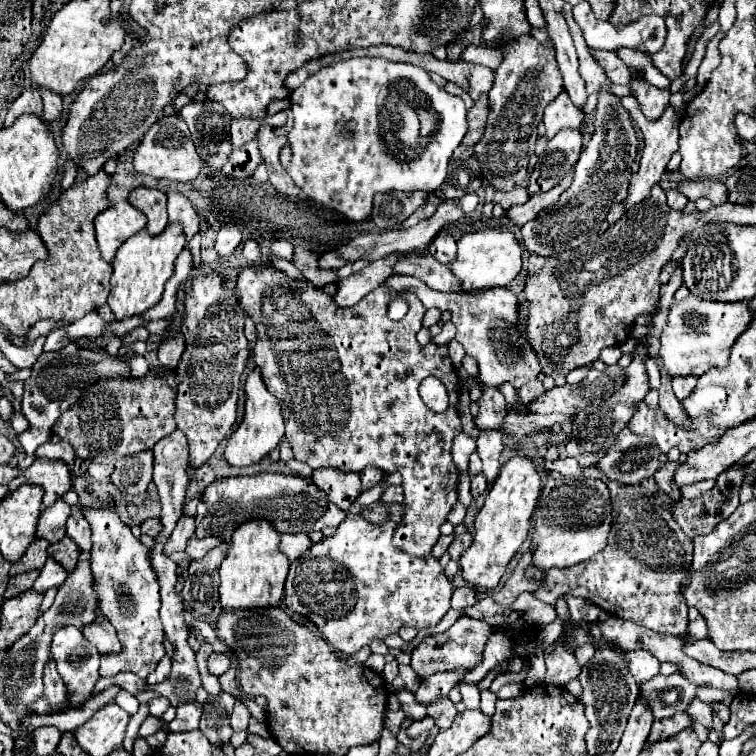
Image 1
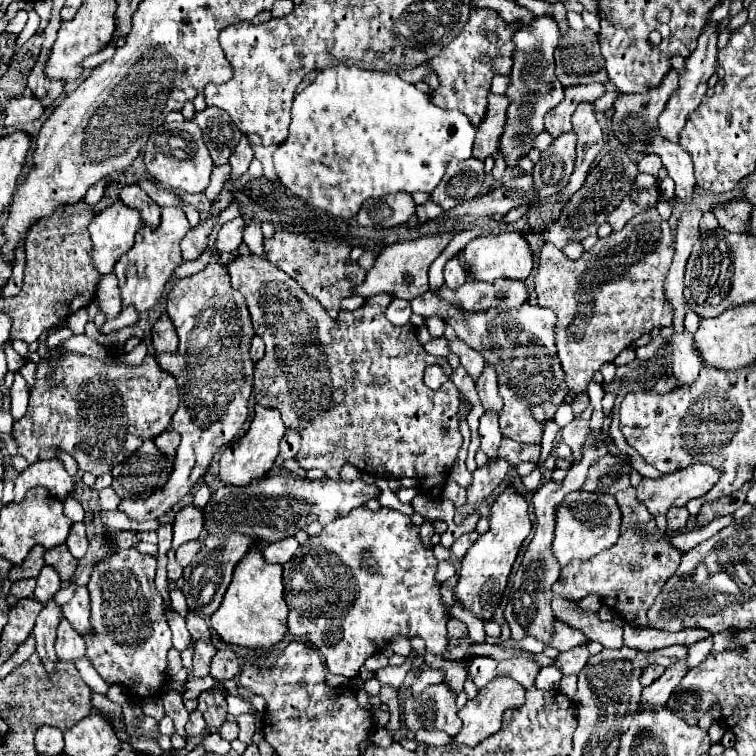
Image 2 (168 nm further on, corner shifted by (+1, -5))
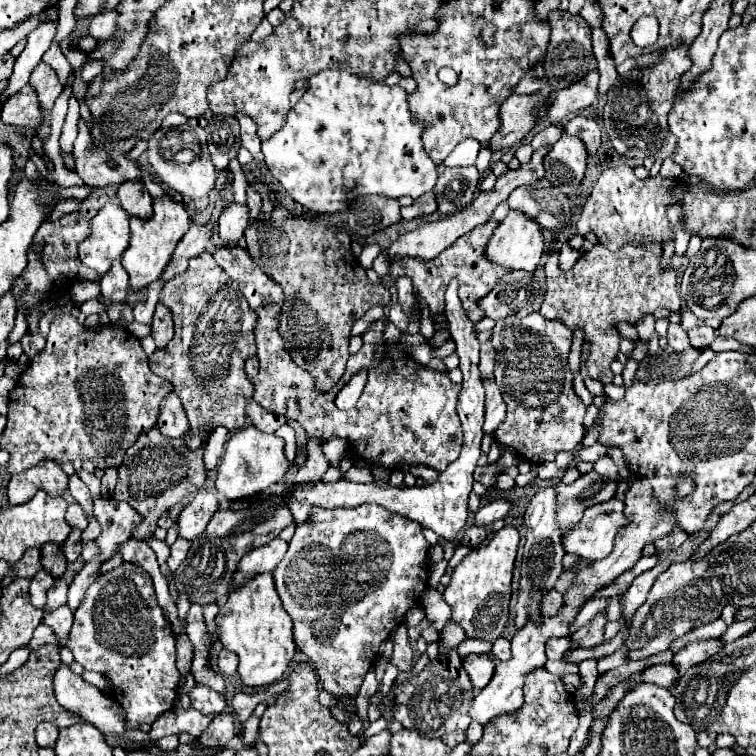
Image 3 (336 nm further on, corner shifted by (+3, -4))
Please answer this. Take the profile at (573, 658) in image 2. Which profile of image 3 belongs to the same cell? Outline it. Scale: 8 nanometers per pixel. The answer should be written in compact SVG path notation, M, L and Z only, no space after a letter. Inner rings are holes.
M604 612L594 616L592 624L580 628L578 632L572 634L572 642L578 644L578 648L596 648L602 642L602 634L604 634L604 624L606 624L606 616Z

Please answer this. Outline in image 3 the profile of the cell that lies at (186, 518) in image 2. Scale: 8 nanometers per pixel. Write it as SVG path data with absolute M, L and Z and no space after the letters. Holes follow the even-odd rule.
M198 492L196 498L178 516L178 538L194 540L204 532L212 514L218 510L218 498L214 492Z

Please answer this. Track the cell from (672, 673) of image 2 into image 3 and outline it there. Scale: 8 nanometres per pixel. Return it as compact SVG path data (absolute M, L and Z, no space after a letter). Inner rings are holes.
M706 640L706 642L696 642L696 644L688 644L682 650L678 650L672 658L672 666L676 668L676 672L682 676L688 668L700 664L702 660L706 660L708 656L714 656L720 650L720 642L718 640Z

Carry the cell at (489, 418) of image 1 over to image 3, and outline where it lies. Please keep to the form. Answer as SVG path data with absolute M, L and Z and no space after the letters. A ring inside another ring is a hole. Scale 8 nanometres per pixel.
M484 342L480 348L480 376L486 382L494 380L494 362L496 362L494 358L496 358L496 352L494 352L492 344Z

